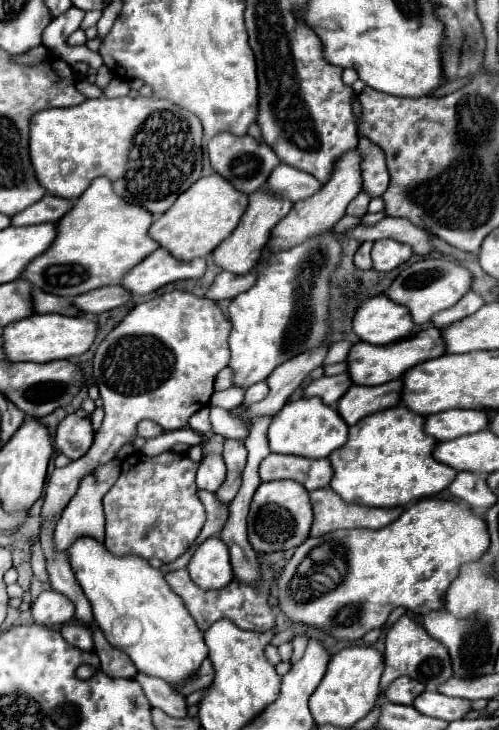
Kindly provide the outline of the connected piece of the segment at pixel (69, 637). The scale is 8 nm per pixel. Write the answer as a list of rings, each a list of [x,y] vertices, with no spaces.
[[[65,624],[61,626],[61,636],[75,648],[93,650],[93,628],[85,624]]]

